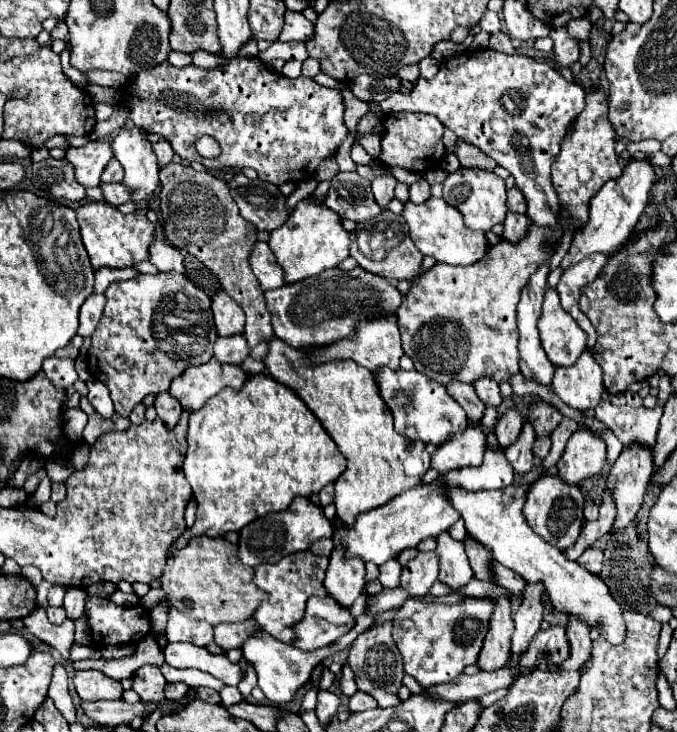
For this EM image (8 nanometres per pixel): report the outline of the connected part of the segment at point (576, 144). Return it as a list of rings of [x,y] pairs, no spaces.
[[[593,90],[587,94],[587,106],[575,120],[575,130],[569,134],[561,144],[561,154],[553,162],[553,186],[559,194],[561,206],[565,206],[571,212],[571,222],[581,228],[587,222],[587,208],[589,200],[601,190],[601,186],[621,176],[621,166],[617,160],[617,154],[613,150],[615,142],[615,130],[607,118],[607,100],[603,92]]]

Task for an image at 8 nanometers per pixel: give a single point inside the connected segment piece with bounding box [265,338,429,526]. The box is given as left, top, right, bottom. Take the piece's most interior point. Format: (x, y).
(380, 463)

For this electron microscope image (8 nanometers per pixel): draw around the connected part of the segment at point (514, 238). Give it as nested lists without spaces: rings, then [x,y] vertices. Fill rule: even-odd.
[[[507,212],[507,218],[503,222],[505,226],[505,232],[503,232],[503,238],[517,244],[519,240],[525,238],[527,230],[529,230],[529,218],[525,214],[513,214],[513,212]]]

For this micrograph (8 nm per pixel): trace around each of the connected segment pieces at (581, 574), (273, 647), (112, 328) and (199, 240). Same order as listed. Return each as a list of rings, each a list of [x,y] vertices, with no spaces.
[[[513,484],[509,488],[499,490],[479,490],[479,492],[467,492],[467,490],[447,490],[449,502],[457,508],[461,518],[465,520],[467,532],[485,544],[497,562],[501,562],[505,568],[517,572],[525,582],[529,584],[543,584],[545,596],[549,598],[551,606],[557,612],[563,612],[567,616],[575,616],[577,620],[585,622],[589,628],[599,628],[601,636],[613,644],[619,646],[625,642],[625,618],[623,608],[613,600],[609,588],[605,582],[591,574],[587,568],[583,568],[579,562],[571,562],[565,558],[561,550],[539,538],[525,518],[521,516],[525,494],[531,490],[531,484]]]
[[[363,613],[356,619],[355,628],[351,632],[347,632],[339,640],[331,642],[329,646],[323,646],[323,648],[317,648],[317,650],[311,650],[311,652],[305,652],[301,648],[295,648],[295,646],[287,646],[287,644],[275,640],[265,630],[257,630],[241,644],[243,658],[245,658],[245,662],[249,662],[253,666],[253,670],[257,674],[257,686],[265,692],[267,700],[271,700],[273,704],[285,704],[285,702],[289,702],[297,694],[297,690],[303,684],[309,682],[309,678],[311,678],[315,666],[319,666],[319,662],[323,662],[323,660],[331,658],[333,654],[345,650],[355,640],[355,636],[359,636],[359,634],[370,628],[375,620],[375,615]]]
[[[139,274],[133,280],[113,282],[105,296],[107,304],[91,336],[87,364],[91,378],[107,384],[119,416],[129,416],[147,394],[169,390],[173,378],[189,366],[213,358],[217,332],[213,330],[211,298],[185,274]]]
[[[171,162],[161,168],[161,194],[159,194],[159,222],[165,232],[165,240],[203,262],[213,274],[217,274],[221,288],[243,308],[247,314],[245,340],[249,348],[273,338],[271,314],[265,306],[263,292],[249,268],[249,250],[257,240],[257,228],[241,218],[237,204],[231,198],[229,186],[207,172],[195,172],[183,164]]]

